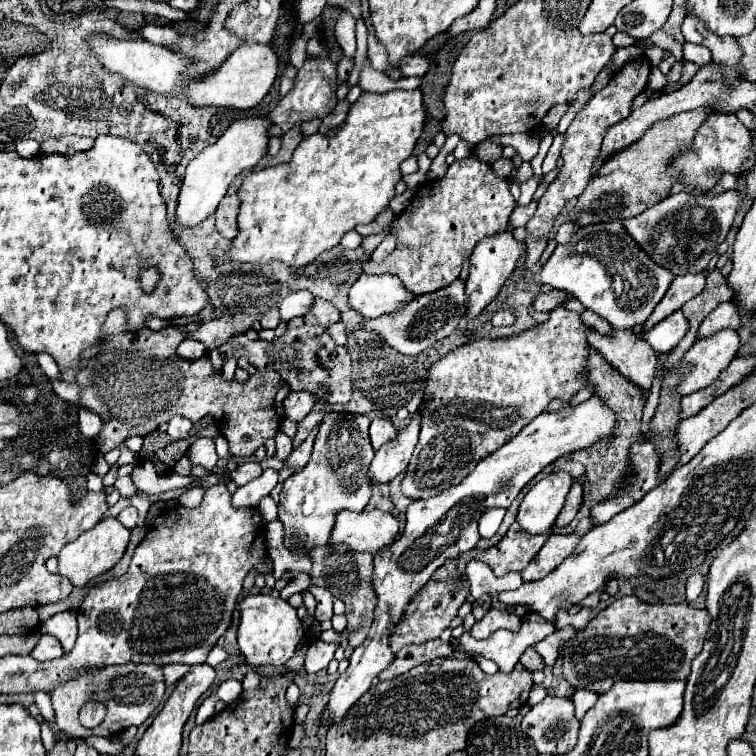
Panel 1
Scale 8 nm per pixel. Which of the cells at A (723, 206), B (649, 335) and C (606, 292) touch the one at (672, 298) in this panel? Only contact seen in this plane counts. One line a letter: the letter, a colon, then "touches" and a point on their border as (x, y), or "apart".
A: touches (690, 273)
B: touches (661, 319)
C: touches (660, 299)

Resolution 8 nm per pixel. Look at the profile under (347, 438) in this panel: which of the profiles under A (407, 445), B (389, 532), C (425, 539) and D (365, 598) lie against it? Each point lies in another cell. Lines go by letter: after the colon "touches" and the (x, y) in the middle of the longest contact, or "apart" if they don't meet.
A: touches (369, 466)
B: touches (334, 519)
C: apart
D: touches (315, 548)

